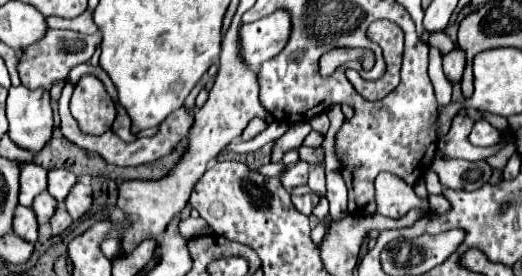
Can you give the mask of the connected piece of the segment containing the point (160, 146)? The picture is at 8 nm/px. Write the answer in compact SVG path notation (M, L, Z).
M66 84L64 92L62 92L62 96L60 96L60 120L62 120L60 130L62 130L62 134L64 134L70 142L74 142L76 146L80 146L80 148L84 148L84 150L90 150L90 152L100 154L108 164L116 164L116 166L140 166L140 164L156 162L156 160L172 154L172 150L176 148L176 144L188 136L188 132L190 132L190 128L192 128L192 122L194 122L196 106L194 106L194 108L182 106L182 108L178 108L176 112L172 112L172 114L168 116L168 120L164 120L164 122L158 126L158 132L156 132L154 136L150 136L150 138L136 138L134 142L124 142L124 140L122 140L118 134L114 134L112 130L106 132L104 136L90 136L90 134L84 134L84 132L78 128L76 120L72 118L70 110L68 110L68 102L70 102L70 96L72 96L72 88L74 88L72 84Z

